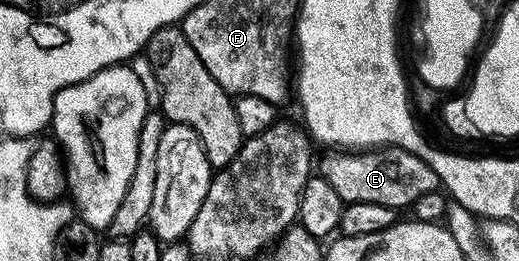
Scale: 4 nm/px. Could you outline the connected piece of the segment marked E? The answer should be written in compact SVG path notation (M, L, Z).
M381 148L376 152L329 152L325 159L320 159L319 162L319 174L320 177L325 178L327 180L327 184L331 184L331 188L335 188L335 192L339 192L339 196L343 199L346 204L354 206L355 204L379 204L383 208L391 208L392 210L398 212L408 211L411 207L415 205L417 201L420 200L423 196L431 196L432 194L438 193L442 189L441 181L439 180L439 176L435 176L435 172L433 169L427 165L423 160L419 160L419 156L415 156L411 152L407 152L406 150L398 150L396 148Z

